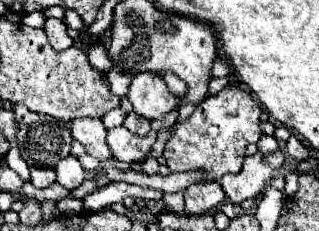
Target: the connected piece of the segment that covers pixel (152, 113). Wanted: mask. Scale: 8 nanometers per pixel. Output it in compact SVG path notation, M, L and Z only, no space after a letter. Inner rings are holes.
M142 72L132 78L126 98L132 102L132 110L146 118L156 120L178 108L178 98L172 96L162 80L162 74Z

